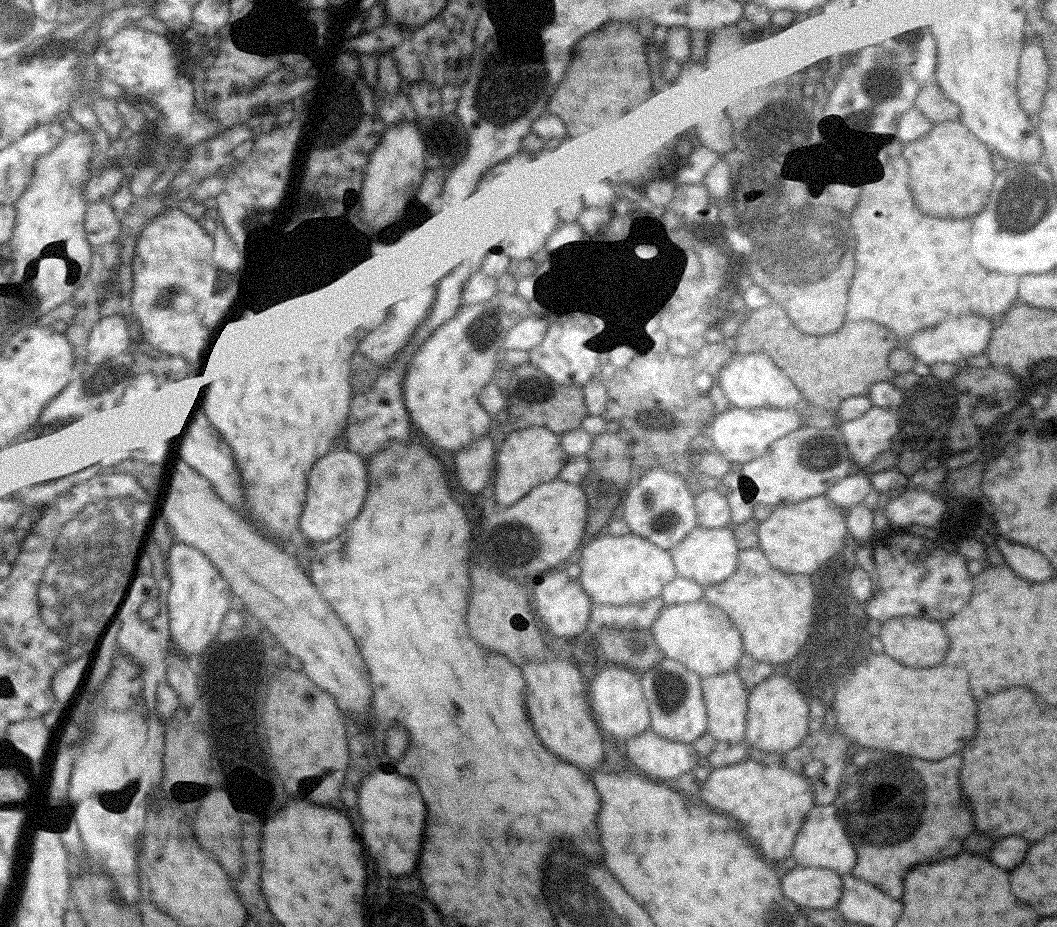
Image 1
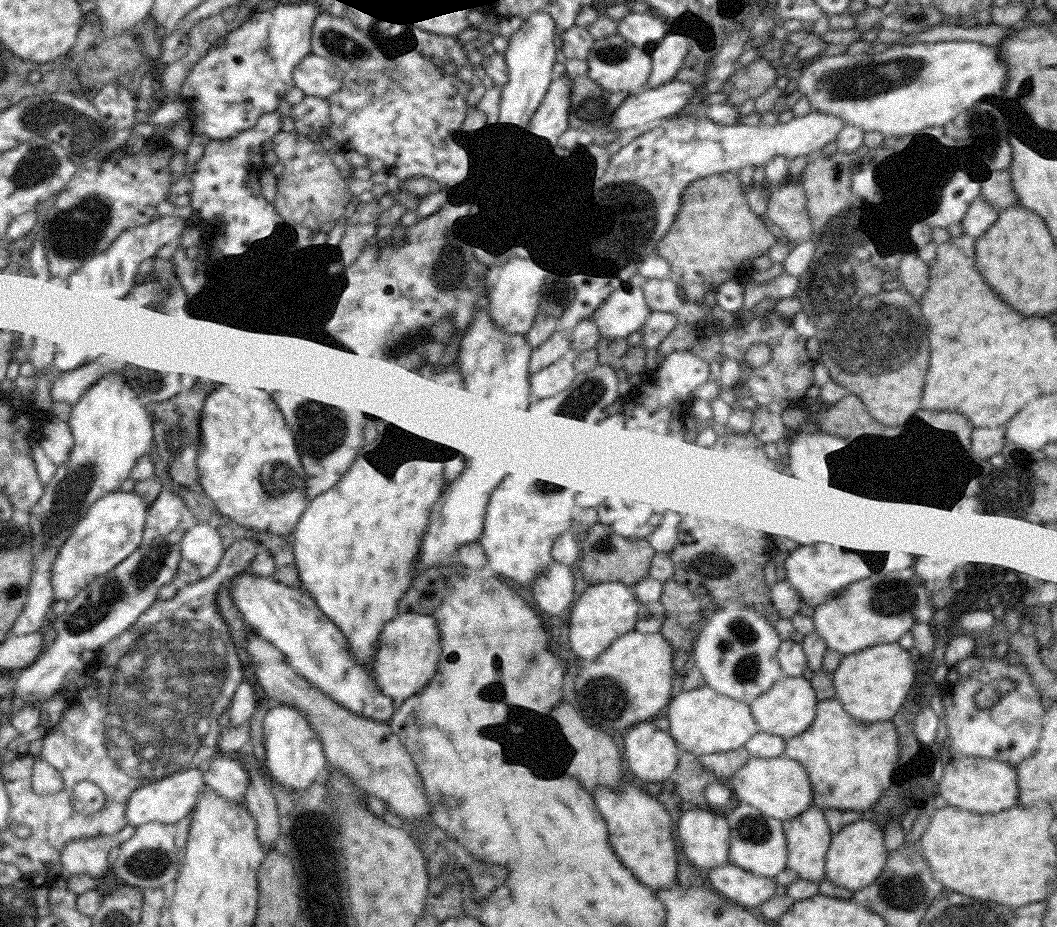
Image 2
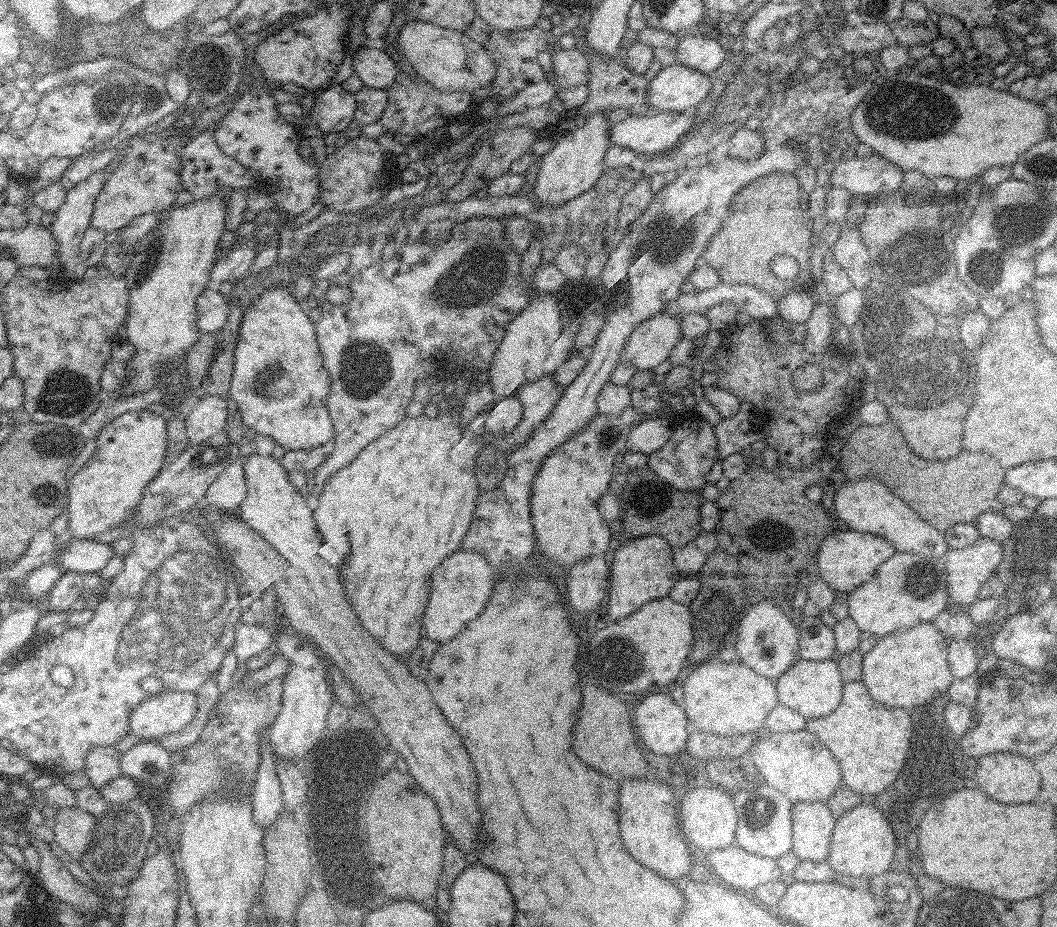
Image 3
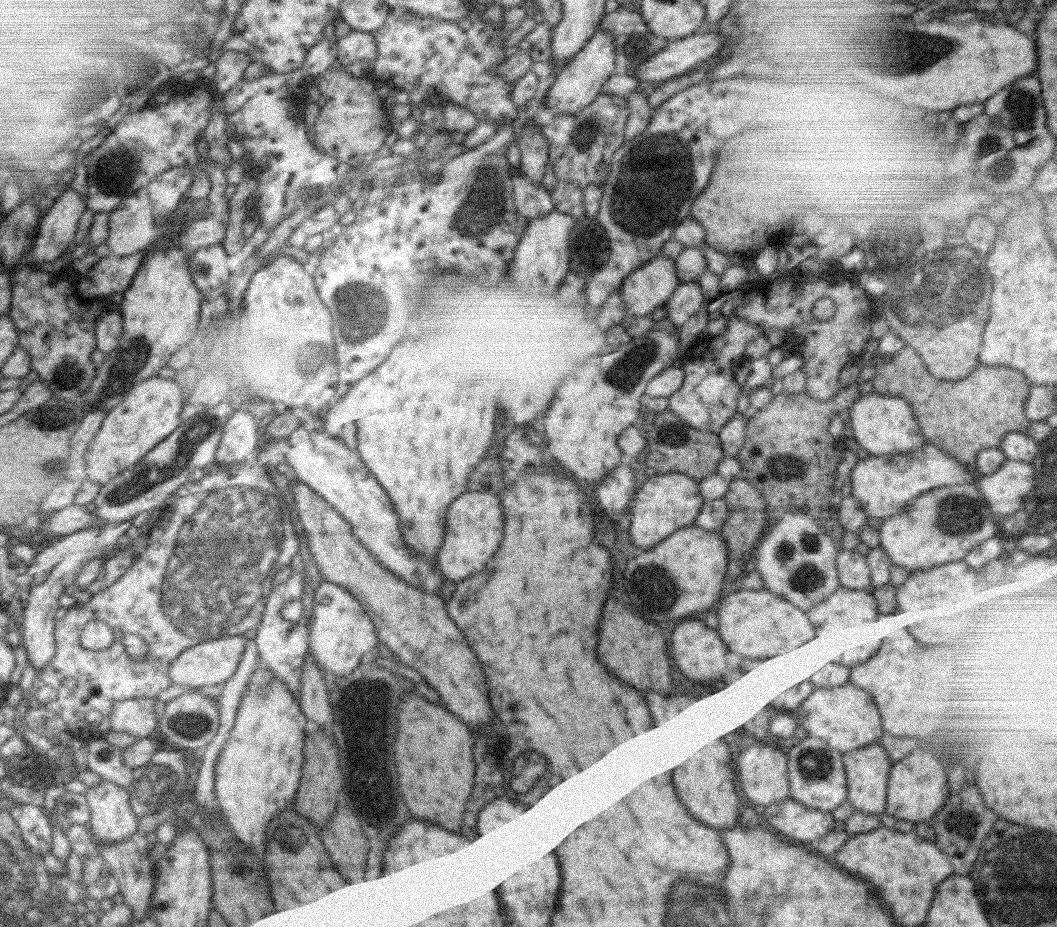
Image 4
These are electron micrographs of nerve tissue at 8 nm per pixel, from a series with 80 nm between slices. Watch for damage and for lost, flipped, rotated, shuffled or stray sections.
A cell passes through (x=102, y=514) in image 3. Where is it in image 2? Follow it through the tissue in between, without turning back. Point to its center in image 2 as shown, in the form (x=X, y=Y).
(x=112, y=531)

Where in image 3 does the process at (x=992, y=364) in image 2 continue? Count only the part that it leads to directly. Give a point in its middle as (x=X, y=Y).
(x=1032, y=406)

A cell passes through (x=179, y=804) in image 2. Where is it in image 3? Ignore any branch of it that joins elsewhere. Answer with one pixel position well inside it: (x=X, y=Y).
(x=167, y=713)

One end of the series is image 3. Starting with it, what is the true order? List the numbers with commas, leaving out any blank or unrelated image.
3, 1, 4, 2

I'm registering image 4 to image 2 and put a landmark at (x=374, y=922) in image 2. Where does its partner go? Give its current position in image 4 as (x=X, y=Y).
(x=417, y=792)

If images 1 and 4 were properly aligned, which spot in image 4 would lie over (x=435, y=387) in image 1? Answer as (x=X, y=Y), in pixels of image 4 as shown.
(x=577, y=429)

